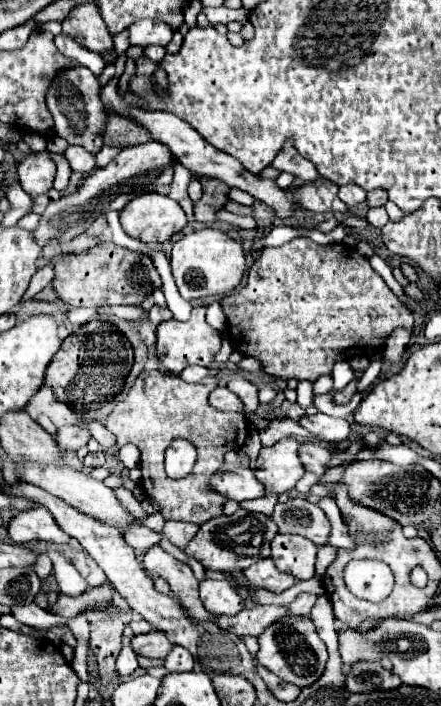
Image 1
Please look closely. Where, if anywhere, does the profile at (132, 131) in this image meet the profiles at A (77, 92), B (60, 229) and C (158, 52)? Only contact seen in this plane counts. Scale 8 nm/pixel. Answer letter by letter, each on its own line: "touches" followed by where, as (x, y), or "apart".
A: touches (102, 129)
B: touches (136, 144)
C: apart

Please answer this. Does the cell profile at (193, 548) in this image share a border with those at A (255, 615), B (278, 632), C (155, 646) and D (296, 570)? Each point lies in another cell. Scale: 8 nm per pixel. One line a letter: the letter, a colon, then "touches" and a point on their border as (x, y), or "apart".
A: apart
B: apart
C: apart
D: touches (270, 543)

